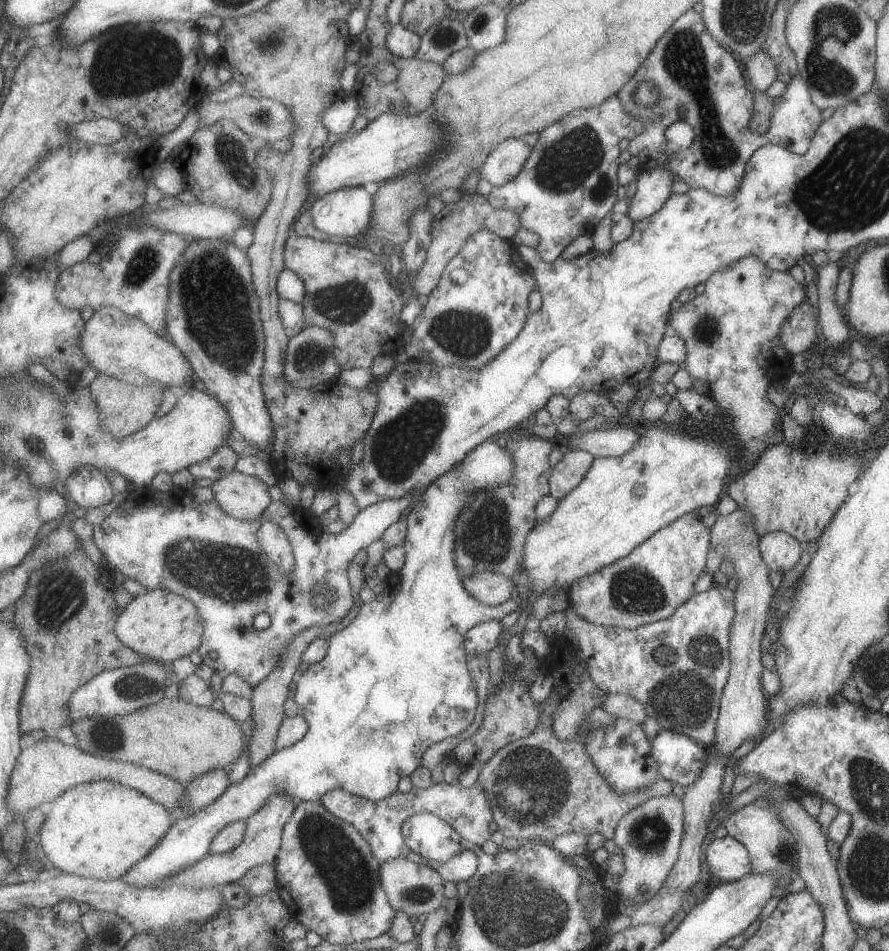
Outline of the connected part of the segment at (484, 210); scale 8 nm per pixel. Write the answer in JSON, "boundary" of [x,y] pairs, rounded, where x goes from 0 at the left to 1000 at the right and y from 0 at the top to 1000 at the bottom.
{"boundary":[[[521,204],[513,213],[496,216],[495,222],[489,222],[487,233],[487,254],[483,259],[481,270],[478,280],[465,290],[465,299],[456,299],[456,290],[452,291],[451,299],[461,302],[463,308],[474,314],[481,314],[484,309],[494,301],[494,295],[508,274],[525,257],[525,252],[540,242],[552,242],[561,246],[564,250],[576,253],[579,247],[586,242],[588,236],[584,225],[579,221],[568,221],[568,219],[557,219],[547,205]]]}

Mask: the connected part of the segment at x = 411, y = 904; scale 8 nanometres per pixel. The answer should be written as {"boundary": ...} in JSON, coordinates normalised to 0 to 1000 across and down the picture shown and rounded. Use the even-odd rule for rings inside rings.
{"boundary":[[[444,902],[429,907],[429,927],[435,937],[440,953],[447,959],[458,959],[460,963],[471,964],[474,961],[484,961],[496,955],[501,946],[501,925],[488,913],[469,909],[460,902]]]}

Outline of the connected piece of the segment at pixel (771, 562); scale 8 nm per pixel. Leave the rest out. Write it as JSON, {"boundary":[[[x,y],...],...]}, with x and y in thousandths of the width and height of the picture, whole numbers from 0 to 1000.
{"boundary":[[[872,558],[856,563],[853,576],[863,597],[881,604],[897,593],[901,585],[902,572],[883,559]]]}

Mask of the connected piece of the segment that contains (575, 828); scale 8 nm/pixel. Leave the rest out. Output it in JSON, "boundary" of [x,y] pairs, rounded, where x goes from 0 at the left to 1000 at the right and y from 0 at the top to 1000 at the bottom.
{"boundary":[[[611,751],[597,774],[567,784],[543,805],[539,824],[548,833],[561,874],[568,881],[579,881],[586,886],[597,883],[619,886],[640,876],[657,880],[673,876],[688,882],[701,856],[717,845],[732,838],[764,836],[759,824],[746,818],[719,829],[713,838],[694,835],[674,814],[654,779],[627,776],[615,751]]]}

